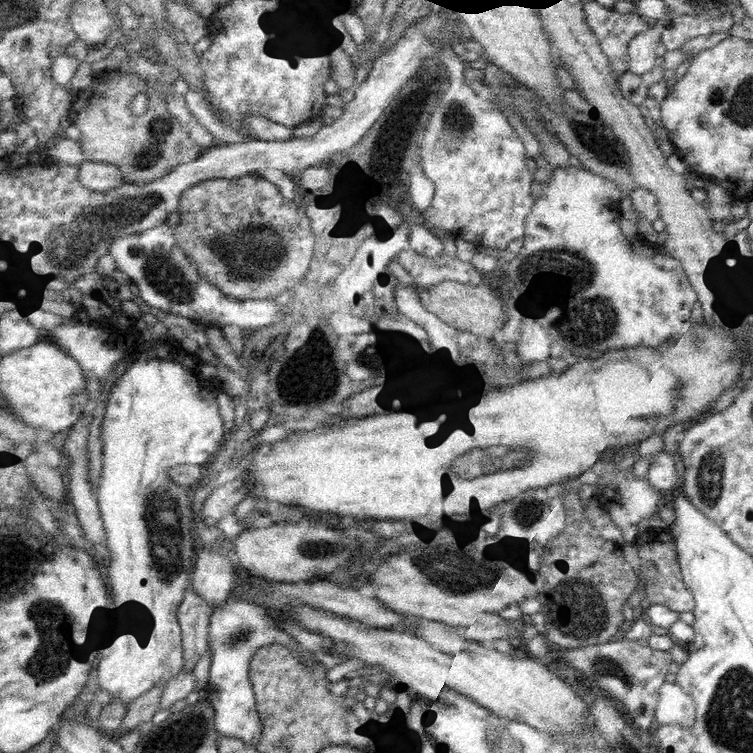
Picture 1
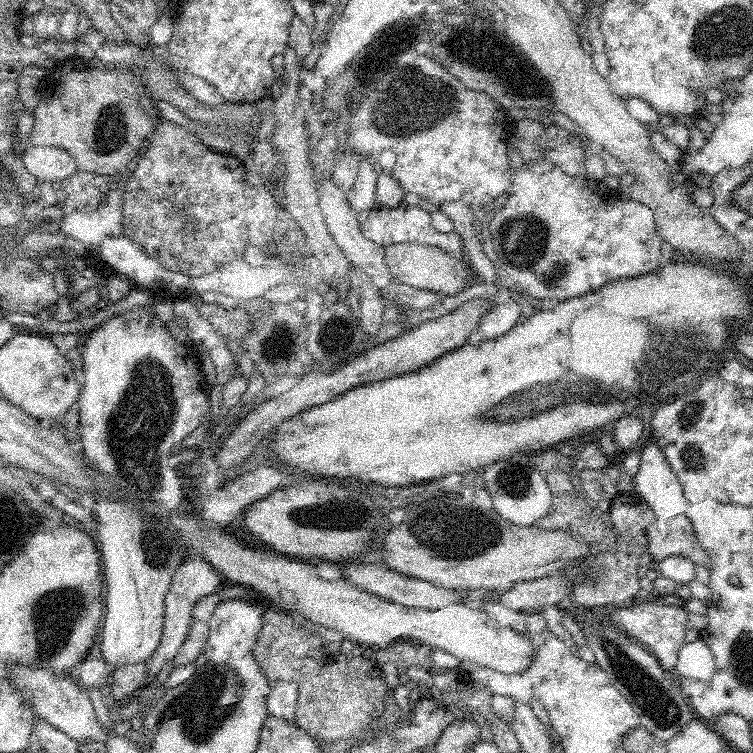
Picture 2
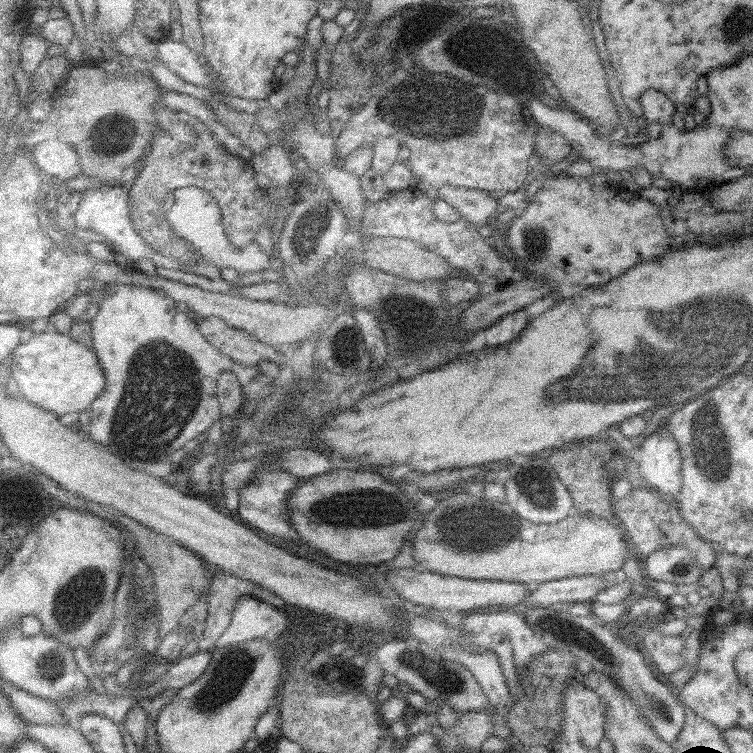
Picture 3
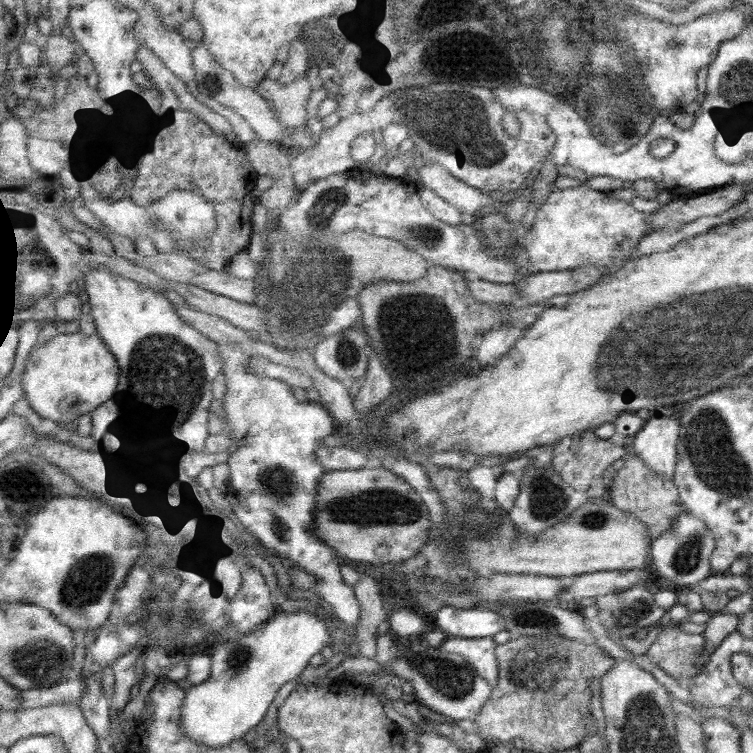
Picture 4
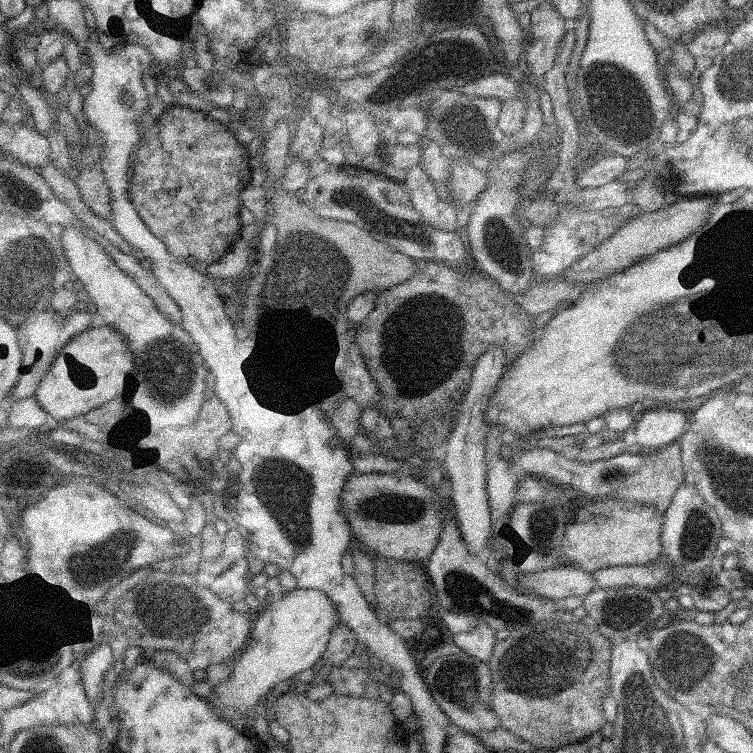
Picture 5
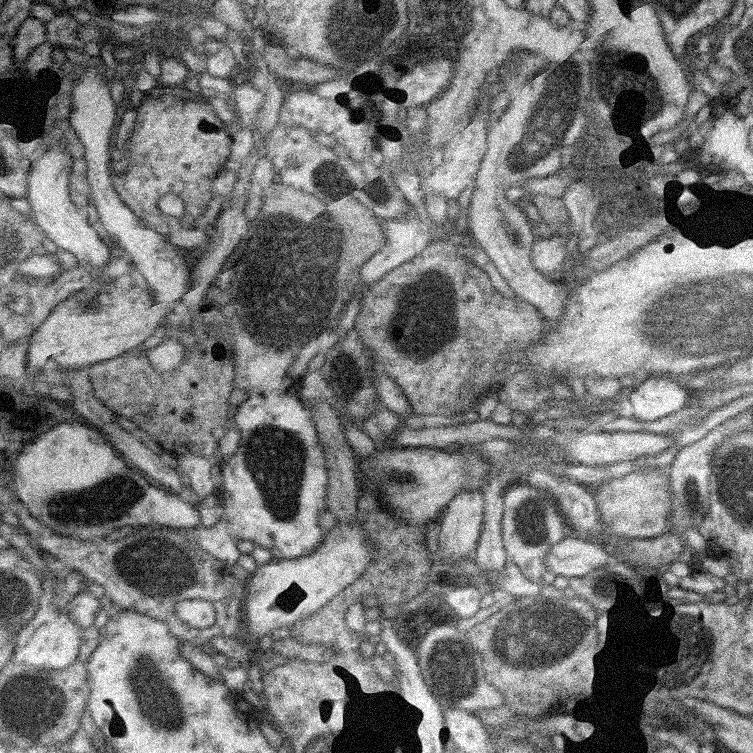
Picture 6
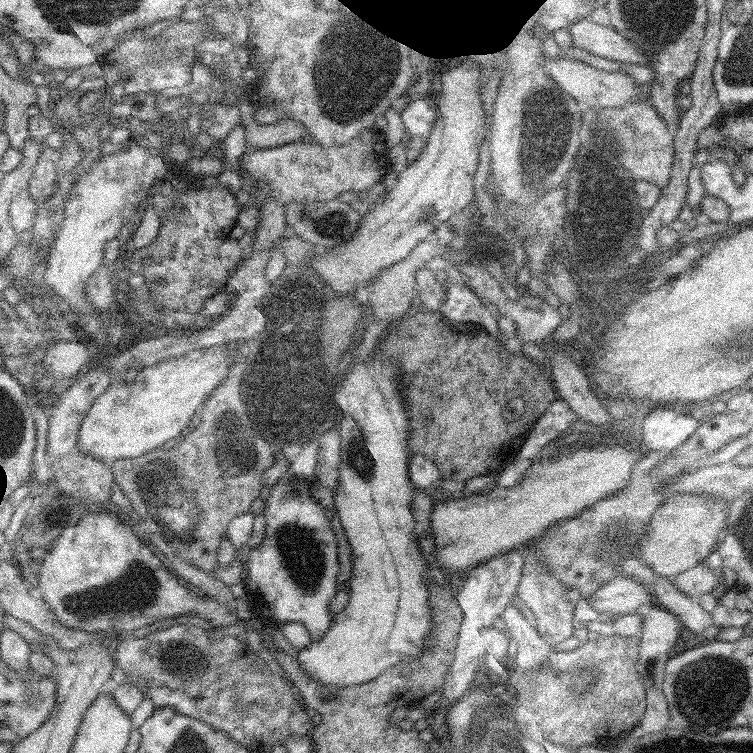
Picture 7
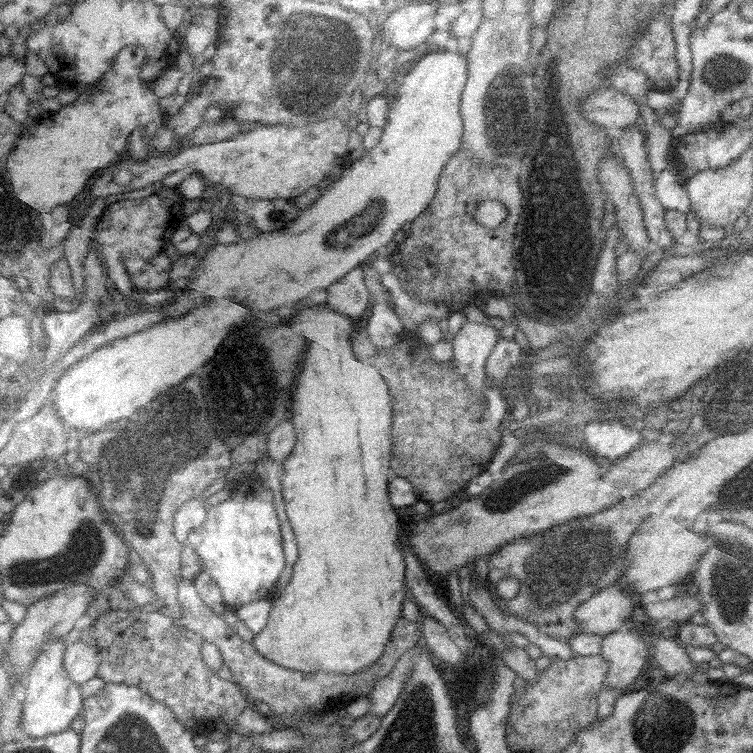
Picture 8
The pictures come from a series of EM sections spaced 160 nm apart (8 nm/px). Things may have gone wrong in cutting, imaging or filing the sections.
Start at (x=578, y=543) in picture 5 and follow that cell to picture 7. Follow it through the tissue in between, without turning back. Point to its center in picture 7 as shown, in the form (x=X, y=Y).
(x=686, y=530)

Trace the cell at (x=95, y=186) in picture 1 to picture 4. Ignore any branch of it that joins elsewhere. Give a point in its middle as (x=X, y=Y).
(x=48, y=157)

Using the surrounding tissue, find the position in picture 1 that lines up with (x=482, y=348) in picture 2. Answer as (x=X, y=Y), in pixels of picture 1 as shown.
(x=506, y=389)

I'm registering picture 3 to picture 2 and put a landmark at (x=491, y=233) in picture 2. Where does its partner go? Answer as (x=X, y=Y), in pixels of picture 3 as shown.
(x=504, y=229)

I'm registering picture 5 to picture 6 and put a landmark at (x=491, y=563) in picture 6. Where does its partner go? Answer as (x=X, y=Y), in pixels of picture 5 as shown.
(x=503, y=589)

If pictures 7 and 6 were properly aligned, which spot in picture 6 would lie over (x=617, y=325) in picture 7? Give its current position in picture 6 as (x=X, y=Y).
(x=619, y=282)

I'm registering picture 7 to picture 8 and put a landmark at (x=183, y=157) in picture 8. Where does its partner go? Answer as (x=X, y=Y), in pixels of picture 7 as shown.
(x=224, y=168)

